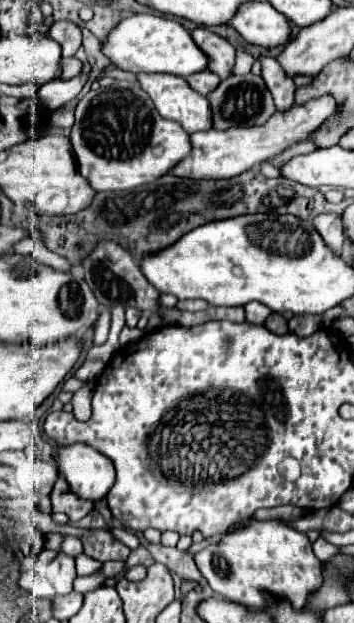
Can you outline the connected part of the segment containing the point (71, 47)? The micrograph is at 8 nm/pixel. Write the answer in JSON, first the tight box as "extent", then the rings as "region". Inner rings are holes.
{"extent":[49,21,81,57],"region":[[[57,21],[49,29],[49,37],[61,45],[63,57],[73,57],[81,47],[81,29],[71,21]]]}

